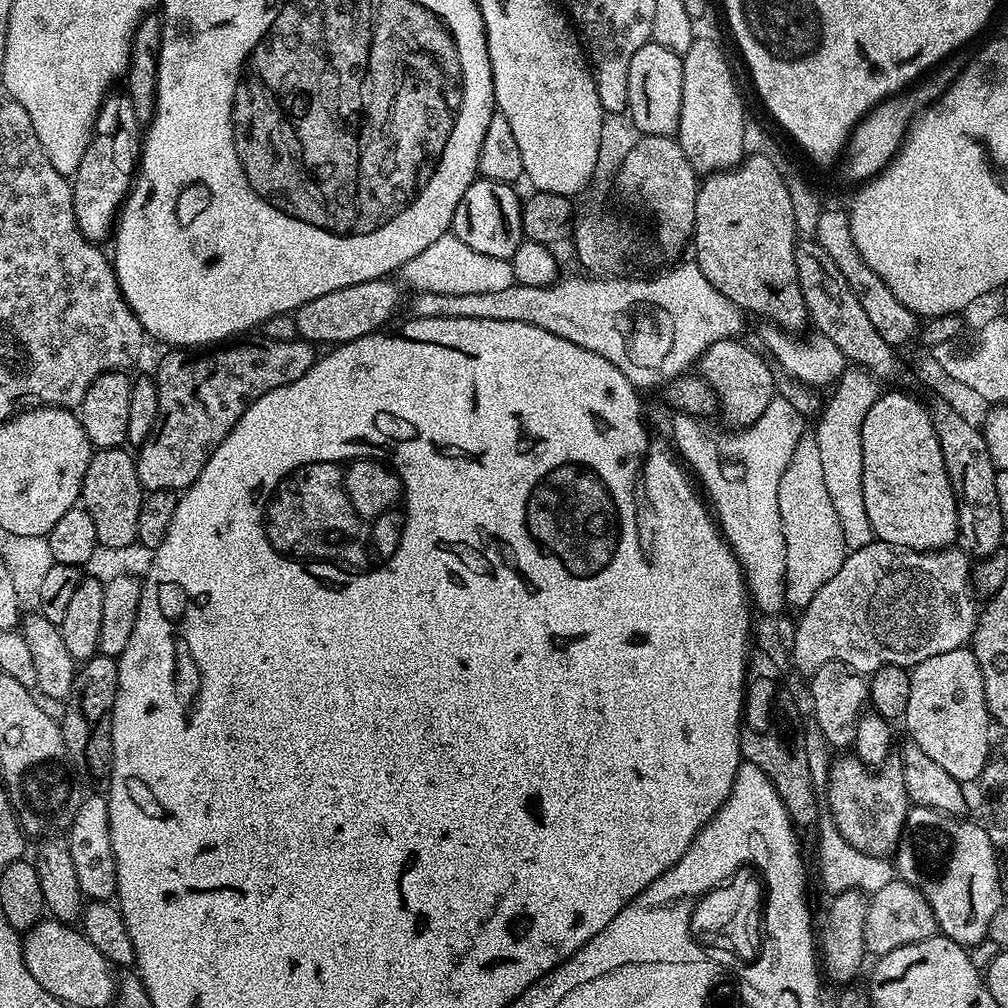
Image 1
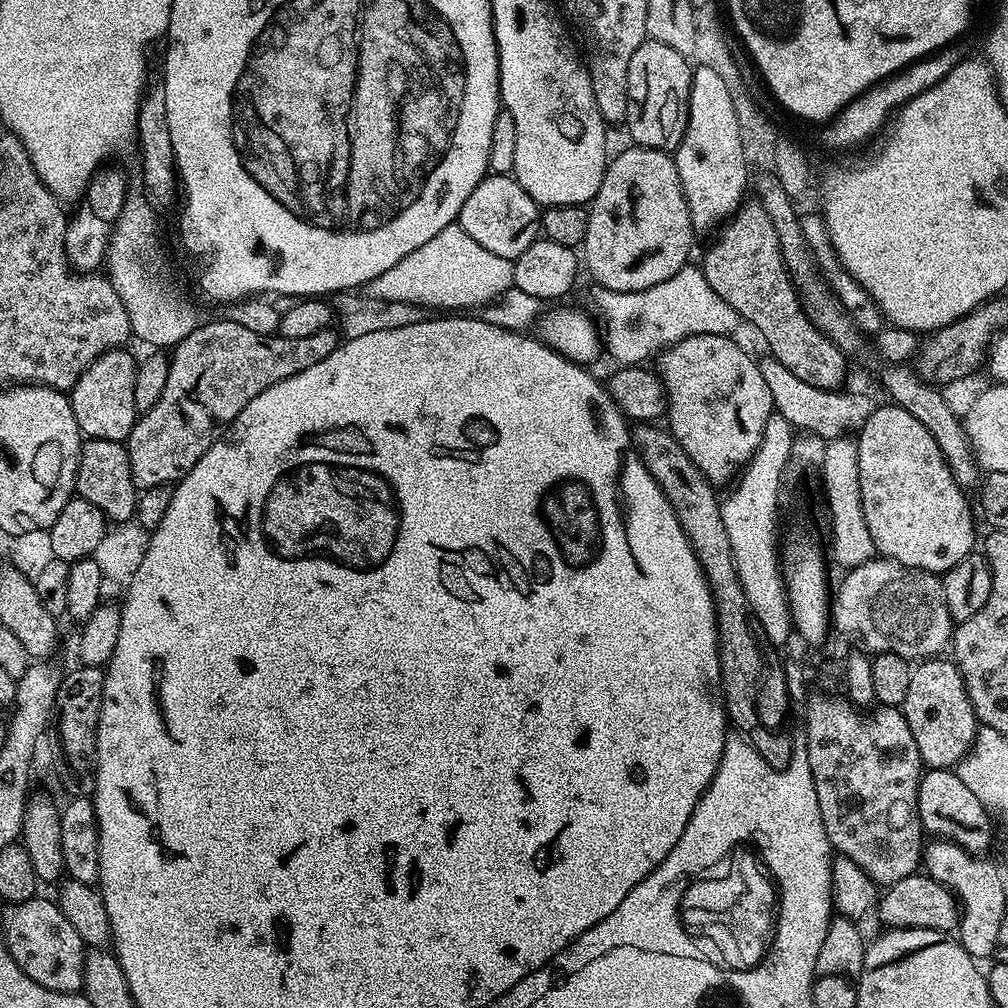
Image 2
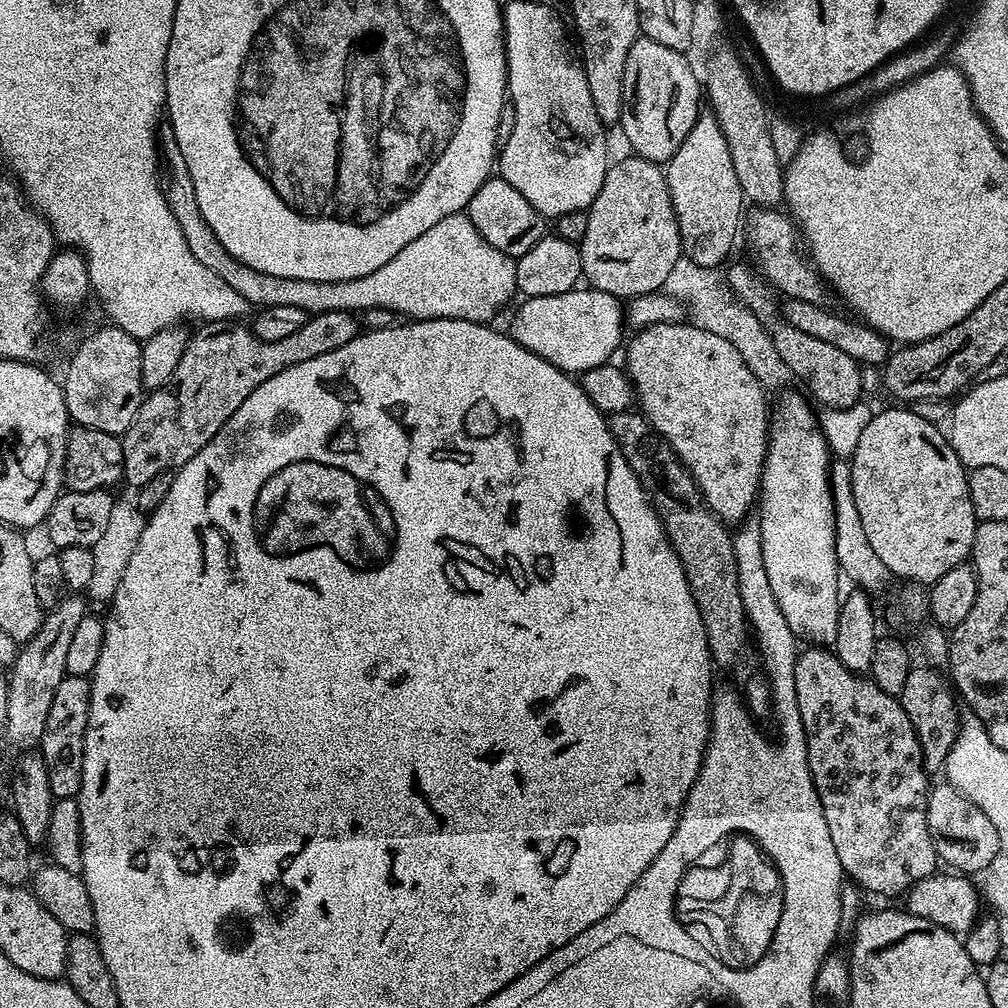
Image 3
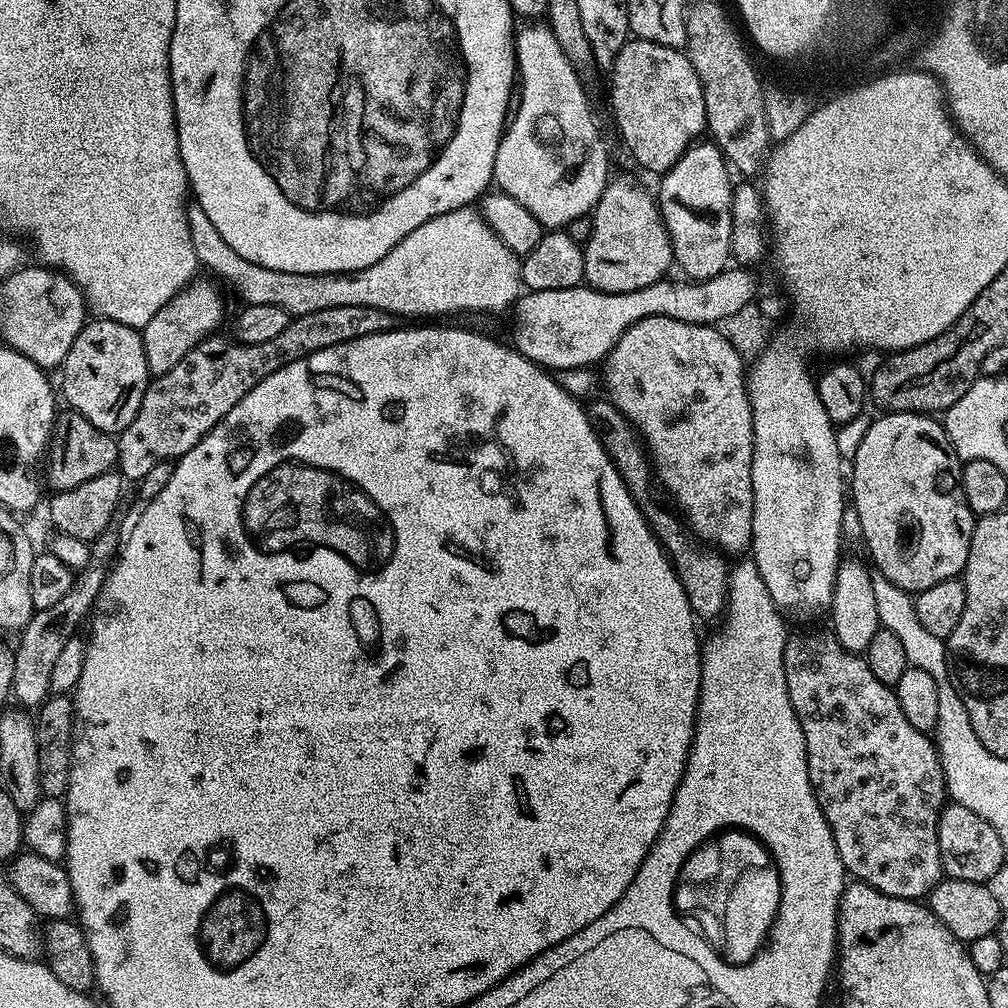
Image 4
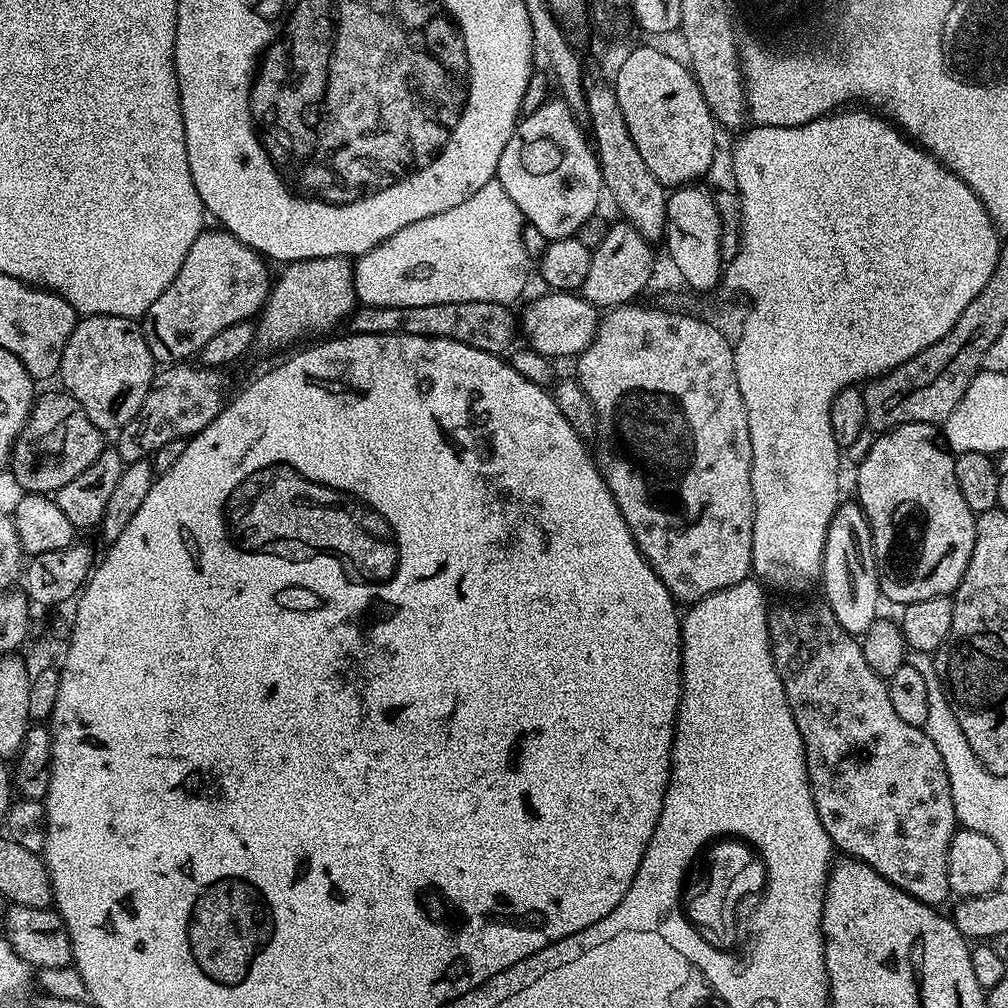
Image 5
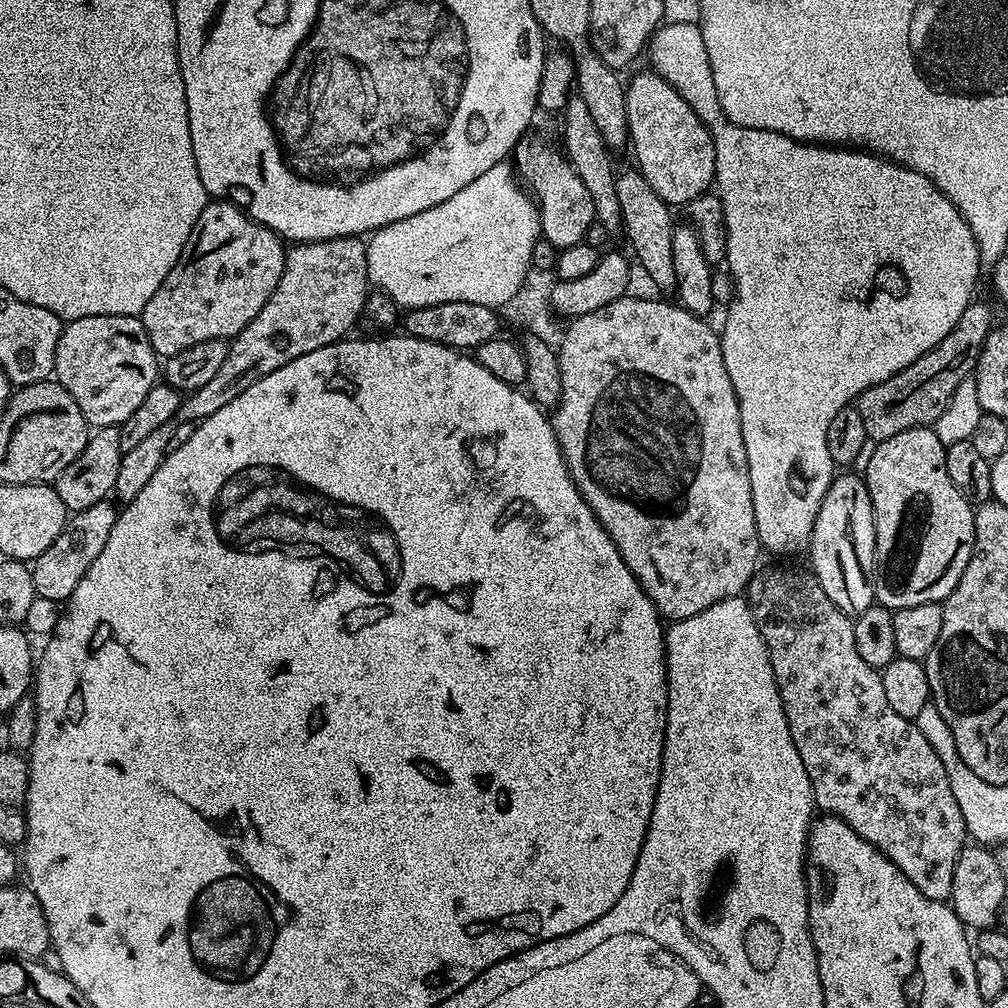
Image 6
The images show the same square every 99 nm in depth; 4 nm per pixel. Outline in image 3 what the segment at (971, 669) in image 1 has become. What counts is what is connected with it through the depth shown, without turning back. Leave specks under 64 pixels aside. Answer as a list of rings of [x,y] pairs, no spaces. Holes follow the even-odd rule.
[[[931,666],[913,667],[912,672],[906,678],[906,686],[902,686],[902,694],[899,696],[900,705],[906,710],[906,718],[910,718],[910,726],[914,726],[914,730],[918,734],[918,742],[920,749],[924,755],[924,766],[929,773],[936,774],[943,769],[946,758],[950,754],[950,746],[954,746],[954,738],[960,729],[960,712],[957,697],[954,695],[954,688],[947,679],[940,677],[941,673]]]

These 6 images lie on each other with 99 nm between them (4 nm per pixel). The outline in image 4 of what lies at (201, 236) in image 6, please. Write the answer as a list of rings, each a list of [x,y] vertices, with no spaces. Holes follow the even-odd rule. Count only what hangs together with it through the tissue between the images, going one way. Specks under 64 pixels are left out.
[[[193,279],[188,287],[184,288],[142,330],[144,349],[148,359],[148,370],[153,377],[166,374],[166,370],[174,370],[178,362],[191,350],[194,345],[207,340],[217,331],[216,328],[224,320],[224,300],[220,292],[211,284],[213,281]]]

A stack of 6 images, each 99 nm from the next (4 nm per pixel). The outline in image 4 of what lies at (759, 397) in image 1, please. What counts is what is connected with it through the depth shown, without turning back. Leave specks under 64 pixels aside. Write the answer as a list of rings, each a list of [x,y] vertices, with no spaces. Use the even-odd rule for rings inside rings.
[[[648,317],[634,322],[625,330],[621,337],[618,338],[615,346],[609,350],[602,367],[604,367],[602,388],[604,384],[605,390],[608,391],[607,399],[638,433],[643,447],[646,449],[646,455],[651,467],[654,469],[655,479],[659,483],[661,480],[664,483],[665,490],[676,499],[677,505],[675,504],[675,507],[678,509],[679,515],[686,521],[691,535],[697,541],[703,542],[721,553],[747,553],[752,542],[752,455],[754,454],[754,430],[752,429],[752,407],[748,401],[746,364],[738,354],[738,350],[734,350],[734,346],[730,346],[730,342],[726,342],[726,338],[722,338],[719,327],[706,324],[691,325],[690,322],[674,321],[668,317]]]

